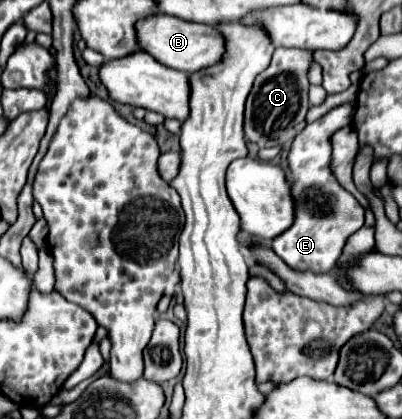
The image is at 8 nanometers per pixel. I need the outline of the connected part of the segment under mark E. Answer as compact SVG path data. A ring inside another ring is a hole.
M343 103L333 107L327 115L307 125L293 141L289 151L289 167L293 179L293 199L297 205L297 223L289 227L281 237L275 237L271 249L293 269L293 271L329 271L335 267L347 239L363 227L363 207L361 203L345 191L329 171L331 145L329 137L353 121L355 105Z

